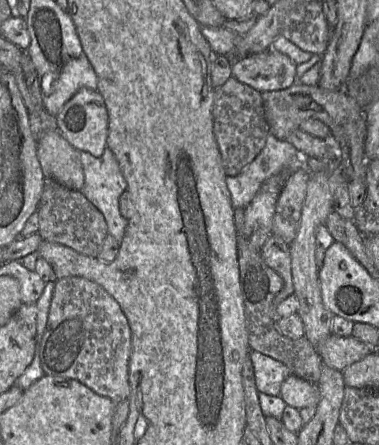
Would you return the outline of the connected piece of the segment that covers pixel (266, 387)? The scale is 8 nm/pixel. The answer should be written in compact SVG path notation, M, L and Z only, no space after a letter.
M251 350L256 387L259 392L279 396L282 383L291 374L289 368L270 356Z

